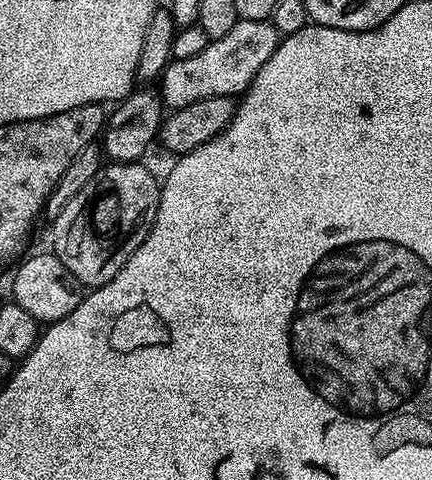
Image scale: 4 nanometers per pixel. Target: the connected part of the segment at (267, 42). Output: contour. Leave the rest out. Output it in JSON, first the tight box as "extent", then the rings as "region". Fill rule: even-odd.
{"extent":[158,19,281,108],"region":[[[237,19],[234,29],[230,29],[226,37],[209,41],[202,53],[197,53],[195,57],[173,59],[168,64],[158,80],[158,94],[165,108],[194,105],[194,101],[202,101],[206,97],[243,96],[258,69],[270,61],[280,41],[281,36],[268,19]]]}

